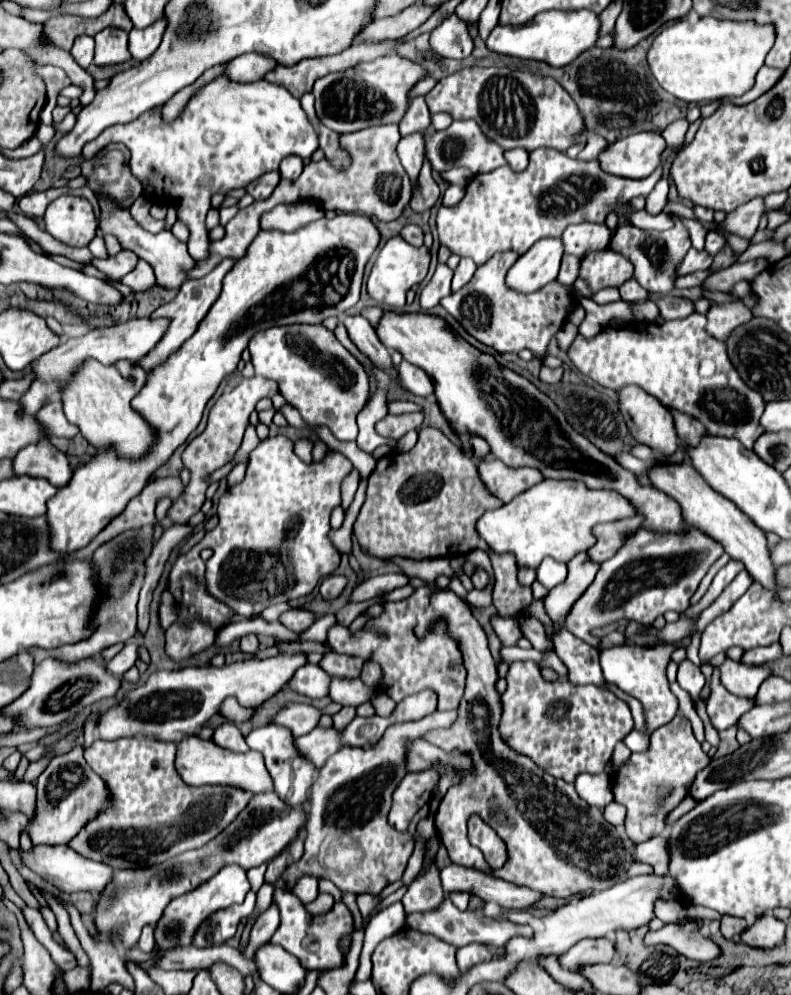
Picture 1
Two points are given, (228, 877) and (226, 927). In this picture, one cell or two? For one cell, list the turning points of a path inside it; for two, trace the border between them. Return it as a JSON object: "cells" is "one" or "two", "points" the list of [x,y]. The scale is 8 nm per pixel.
{"cells":"two","points":[[193,944],[196,931],[210,915],[216,913],[217,910],[230,907],[230,905],[243,904],[246,895],[251,891]]}

